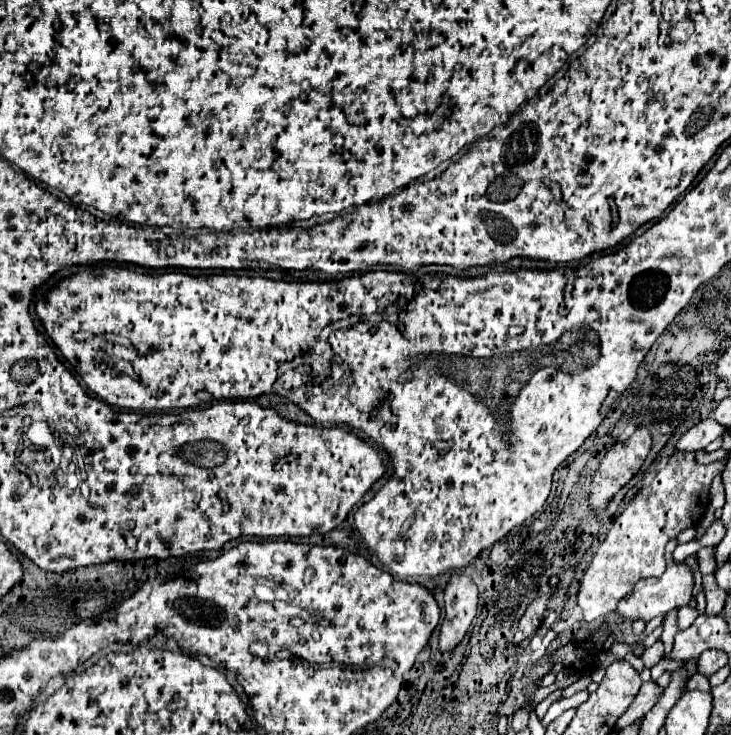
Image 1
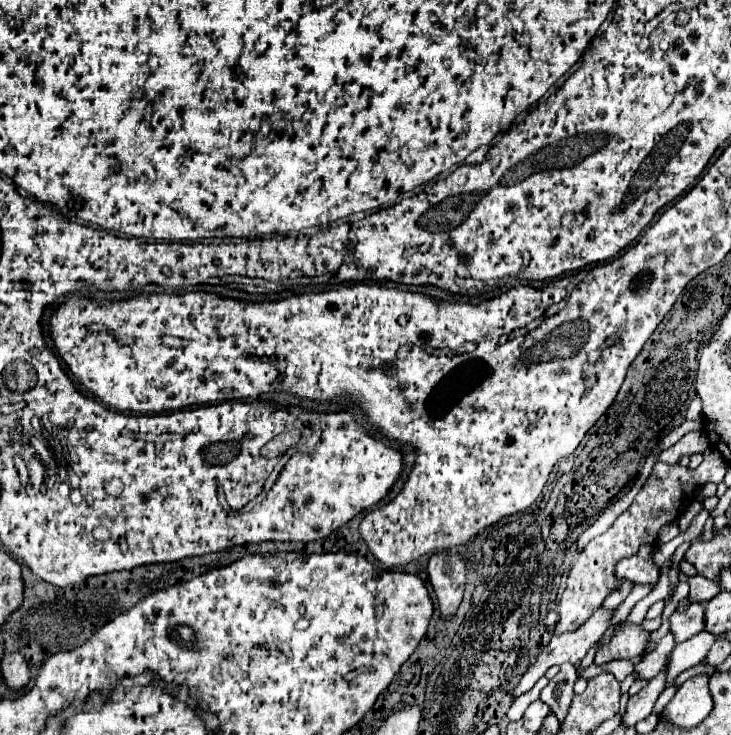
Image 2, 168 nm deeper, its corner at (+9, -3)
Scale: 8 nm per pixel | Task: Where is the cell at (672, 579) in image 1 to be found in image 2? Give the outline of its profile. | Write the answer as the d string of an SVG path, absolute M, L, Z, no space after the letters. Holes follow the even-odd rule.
M600 608L578 630L552 636L552 642L542 650L538 660L522 676L520 684L514 690L514 696L528 692L540 680L540 676L544 676L544 672L554 664L560 666L564 662L572 662L578 666L578 662L586 656L590 646L594 642L598 642L602 638L602 634L608 630L614 614L616 614L616 610Z

